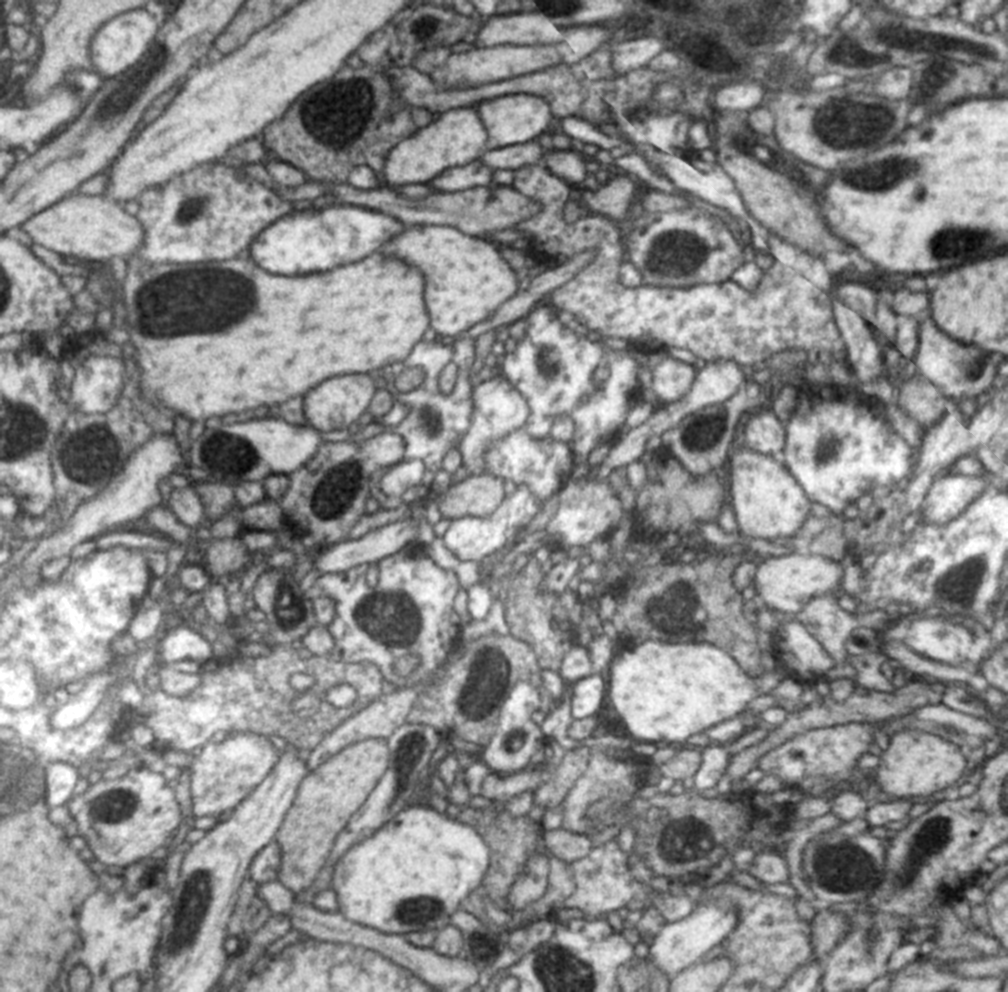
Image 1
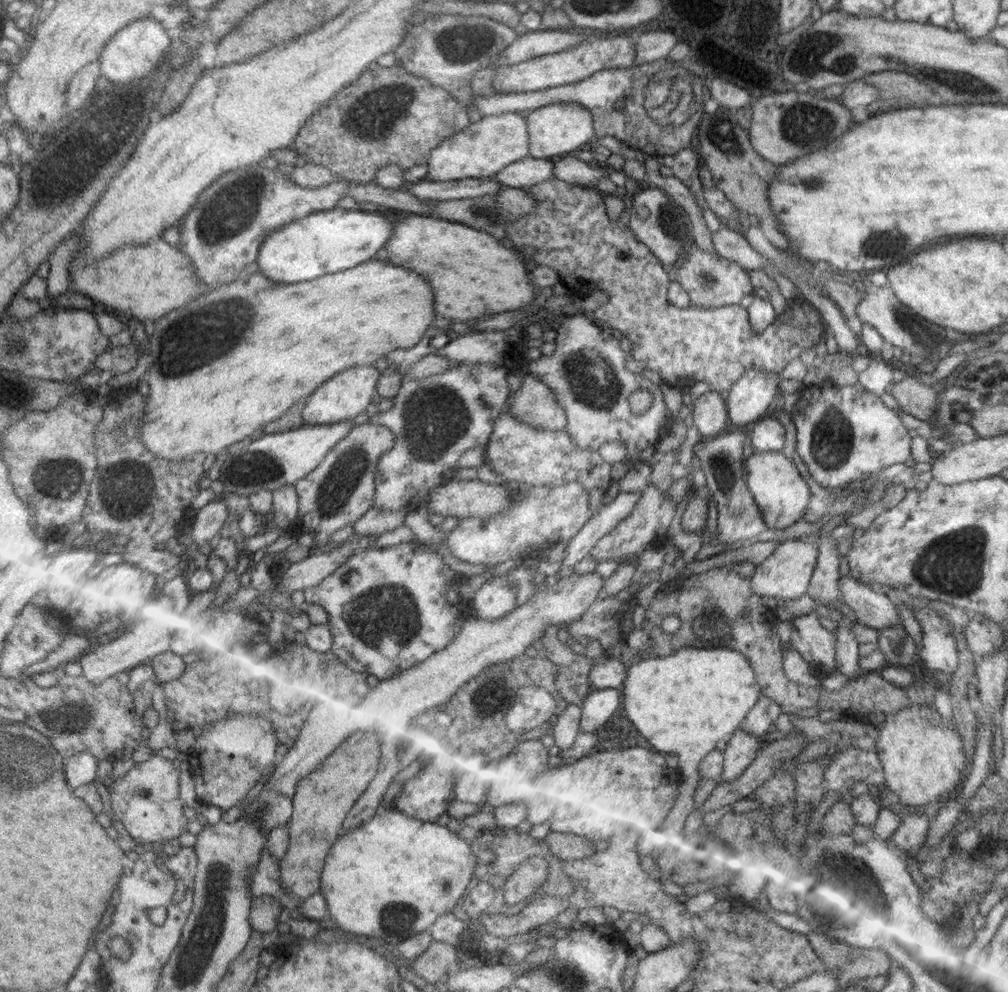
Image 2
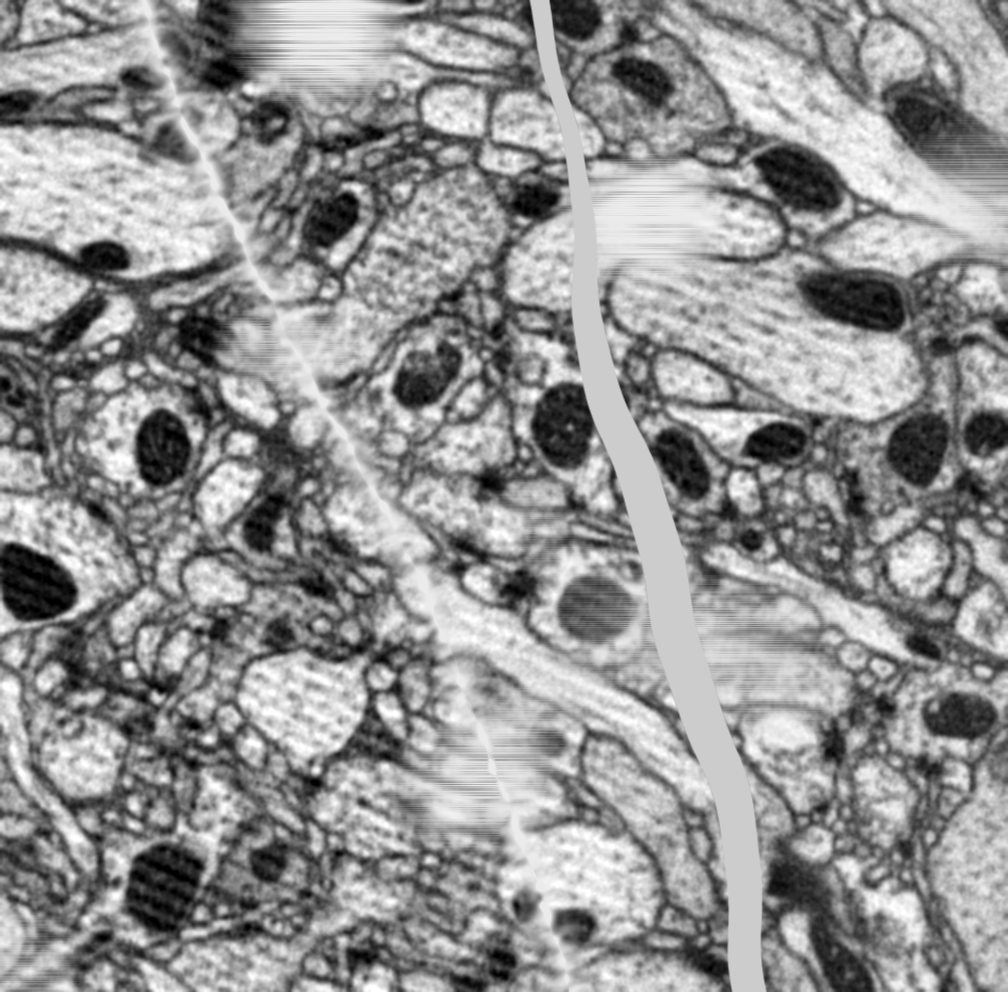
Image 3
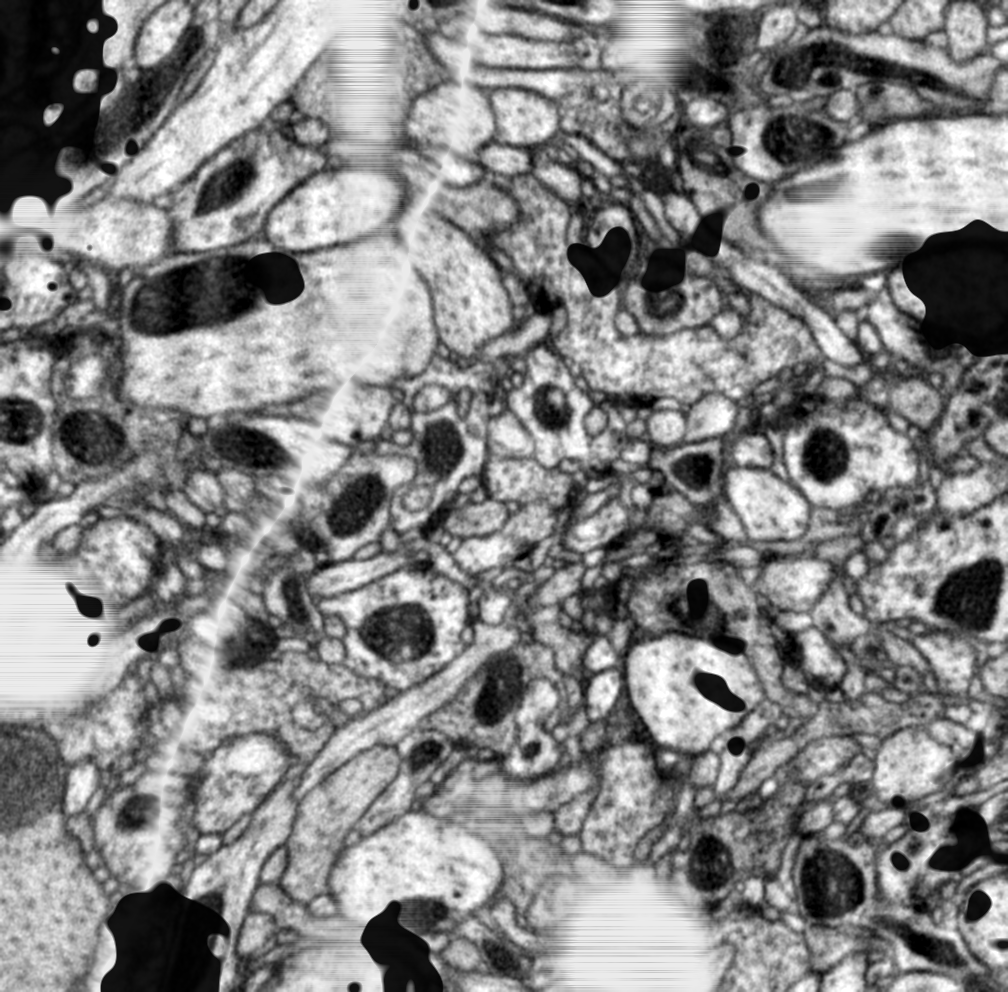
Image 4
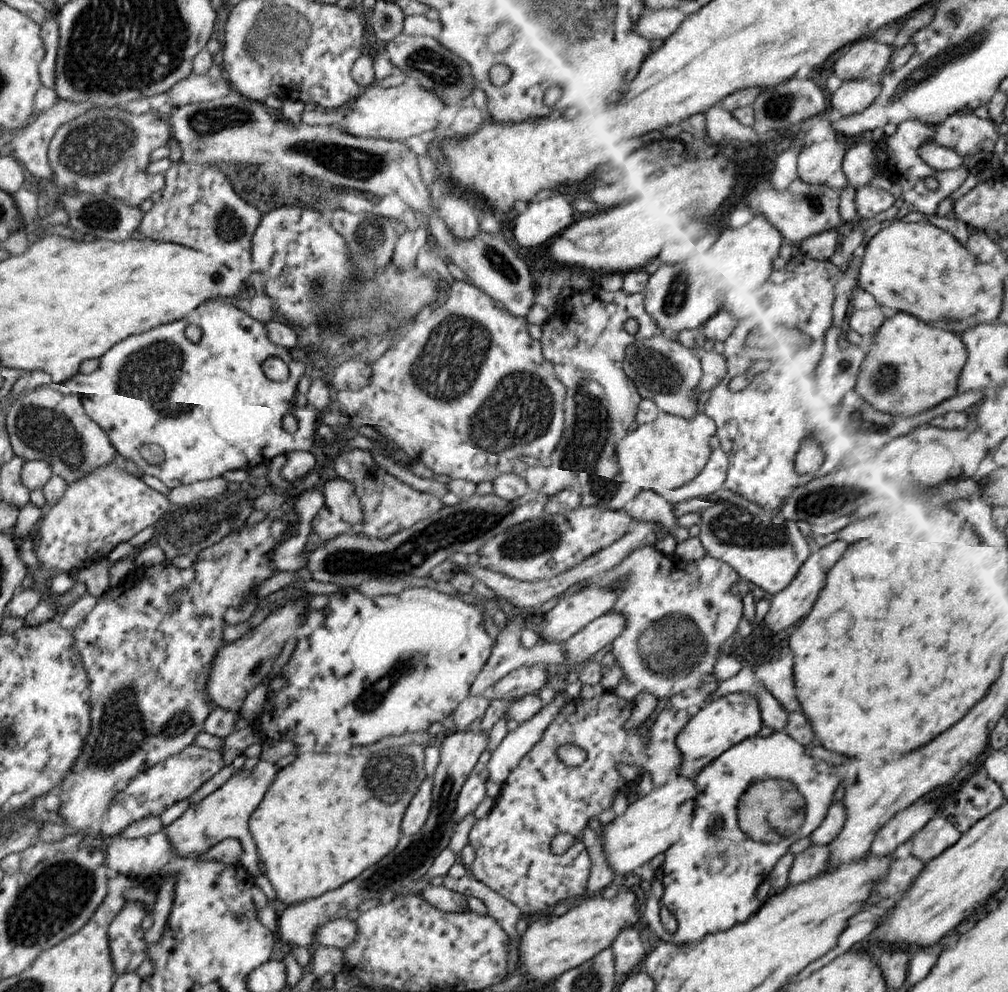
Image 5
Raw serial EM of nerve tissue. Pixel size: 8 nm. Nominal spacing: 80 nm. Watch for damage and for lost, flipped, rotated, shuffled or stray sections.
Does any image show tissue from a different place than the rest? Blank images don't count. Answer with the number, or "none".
5

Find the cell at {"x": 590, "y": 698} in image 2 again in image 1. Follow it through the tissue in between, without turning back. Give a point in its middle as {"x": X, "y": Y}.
{"x": 587, "y": 694}

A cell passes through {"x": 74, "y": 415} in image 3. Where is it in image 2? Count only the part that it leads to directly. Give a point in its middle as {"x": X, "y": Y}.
{"x": 915, "y": 399}

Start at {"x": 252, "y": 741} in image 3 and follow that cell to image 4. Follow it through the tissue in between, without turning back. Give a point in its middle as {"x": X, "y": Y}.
{"x": 732, "y": 761}

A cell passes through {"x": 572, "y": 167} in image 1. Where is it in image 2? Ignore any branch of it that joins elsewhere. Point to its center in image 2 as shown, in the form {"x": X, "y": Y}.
{"x": 569, "y": 169}

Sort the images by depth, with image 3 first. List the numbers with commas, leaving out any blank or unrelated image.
3, 2, 4, 1

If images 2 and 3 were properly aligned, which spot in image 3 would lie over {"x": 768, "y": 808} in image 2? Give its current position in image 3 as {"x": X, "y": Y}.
{"x": 227, "y": 815}

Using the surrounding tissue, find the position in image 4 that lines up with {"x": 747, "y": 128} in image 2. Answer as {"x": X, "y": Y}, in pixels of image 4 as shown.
{"x": 724, "y": 141}

